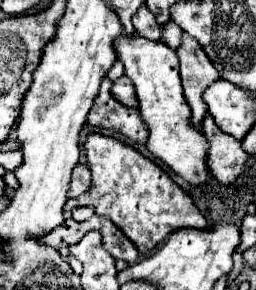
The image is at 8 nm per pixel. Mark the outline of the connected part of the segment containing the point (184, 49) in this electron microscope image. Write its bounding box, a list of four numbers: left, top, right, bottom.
[176,34,220,130]

